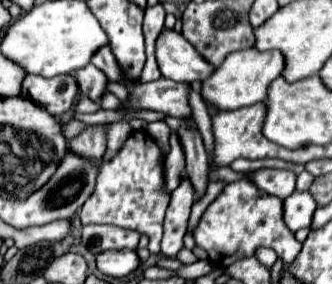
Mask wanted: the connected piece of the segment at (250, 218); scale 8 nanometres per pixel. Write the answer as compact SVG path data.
M247 179L229 183L203 213L201 223L193 233L195 245L207 251L209 261L215 267L229 267L235 261L253 257L259 247L273 249L283 265L289 267L299 255L301 243L297 243L295 235L285 227L281 203L283 201L277 197L267 197L265 193L259 193L257 187L253 187Z

